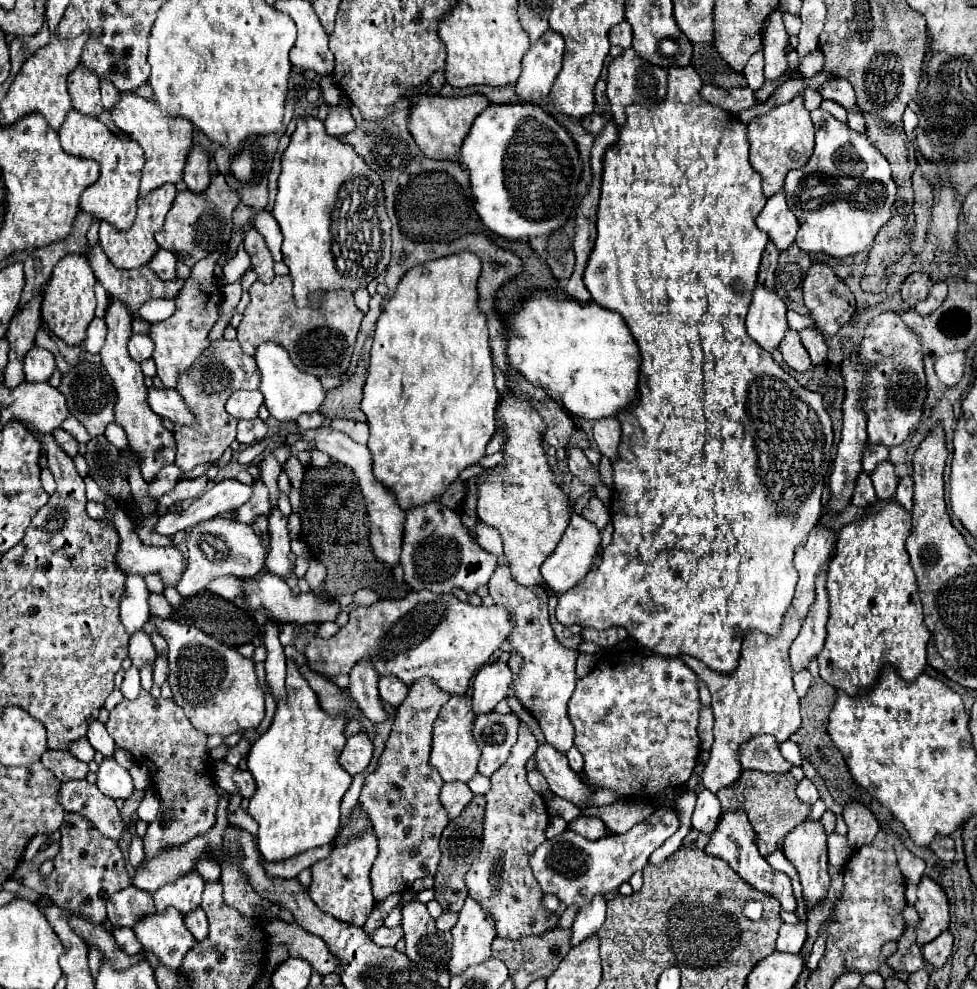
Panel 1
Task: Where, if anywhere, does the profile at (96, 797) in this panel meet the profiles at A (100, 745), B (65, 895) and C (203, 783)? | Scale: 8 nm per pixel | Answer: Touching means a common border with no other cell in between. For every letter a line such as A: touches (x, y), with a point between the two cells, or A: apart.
A: apart
B: touches (92, 825)
C: apart

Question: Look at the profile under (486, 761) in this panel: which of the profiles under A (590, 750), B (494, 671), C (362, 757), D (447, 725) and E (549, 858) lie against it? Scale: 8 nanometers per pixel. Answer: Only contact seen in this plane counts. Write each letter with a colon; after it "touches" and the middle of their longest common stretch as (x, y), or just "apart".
A: apart
B: touches (484, 713)
C: apart
D: touches (476, 743)
E: apart

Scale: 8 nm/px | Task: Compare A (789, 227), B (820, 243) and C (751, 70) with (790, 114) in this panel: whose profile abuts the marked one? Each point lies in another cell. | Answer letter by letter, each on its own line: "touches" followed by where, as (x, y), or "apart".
A: touches (774, 194)
B: touches (810, 156)
C: apart

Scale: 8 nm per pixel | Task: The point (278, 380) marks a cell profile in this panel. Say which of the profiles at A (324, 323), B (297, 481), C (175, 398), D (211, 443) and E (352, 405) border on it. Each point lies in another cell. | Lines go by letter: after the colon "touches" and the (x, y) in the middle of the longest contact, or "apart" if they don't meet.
A: touches (288, 355)
B: apart
C: apart
D: touches (258, 371)
E: touches (323, 401)

